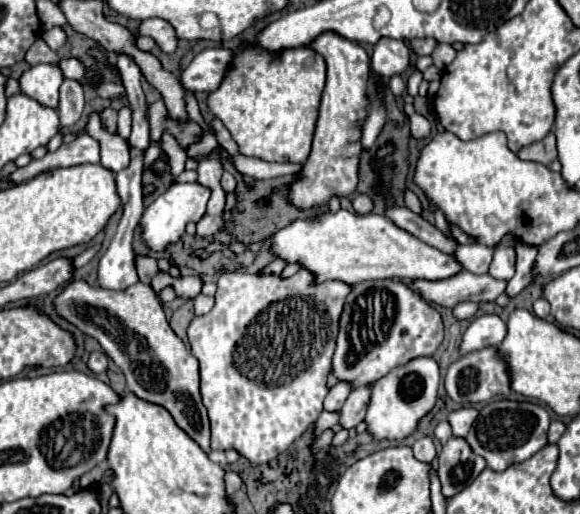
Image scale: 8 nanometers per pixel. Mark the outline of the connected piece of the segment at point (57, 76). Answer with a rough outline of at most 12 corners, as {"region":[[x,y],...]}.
{"region":[[58,62],[30,66],[18,82],[26,96],[58,106]]}

